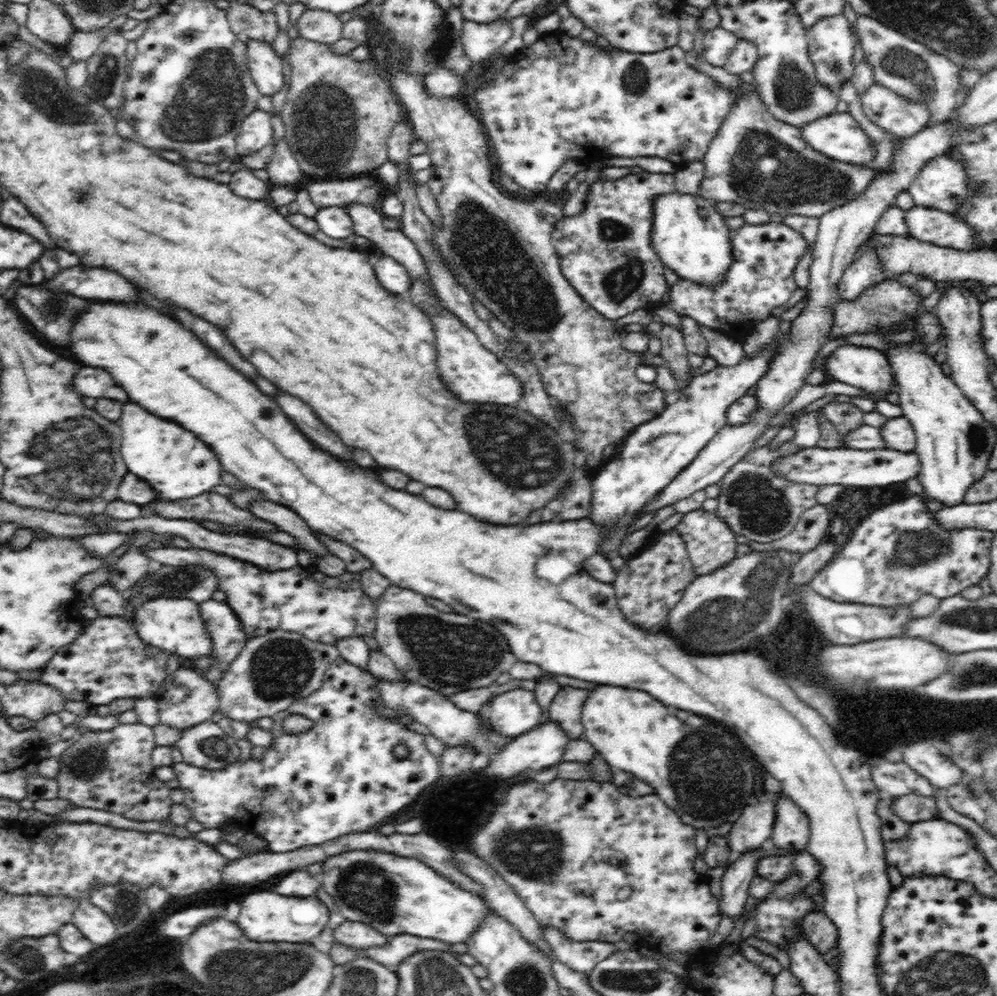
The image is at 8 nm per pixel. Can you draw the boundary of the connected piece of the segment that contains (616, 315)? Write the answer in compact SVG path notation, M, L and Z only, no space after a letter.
M642 170L617 180L601 177L589 186L585 205L577 215L560 217L554 225L551 243L554 245L562 273L572 287L594 311L616 321L634 310L647 308L653 302L665 302L669 285L664 277L664 264L651 245L653 204L655 196L676 191L673 174L652 173Z

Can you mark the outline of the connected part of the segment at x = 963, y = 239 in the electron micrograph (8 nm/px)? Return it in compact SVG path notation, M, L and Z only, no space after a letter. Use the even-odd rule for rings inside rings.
M915 204L905 211L904 220L914 239L958 250L980 249L976 231L953 213Z

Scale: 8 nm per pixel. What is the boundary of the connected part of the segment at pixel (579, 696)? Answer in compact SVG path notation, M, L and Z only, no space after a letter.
M562 685L550 703L550 720L562 725L562 729L572 737L572 740L582 737L581 714L588 693L586 689Z

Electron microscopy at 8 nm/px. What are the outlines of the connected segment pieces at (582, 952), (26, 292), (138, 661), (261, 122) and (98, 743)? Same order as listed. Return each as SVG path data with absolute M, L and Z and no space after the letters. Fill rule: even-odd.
M542 926L542 937L548 941L556 959L583 977L591 974L599 962L617 951L614 943L568 940L553 926Z
M26 281L18 290L16 290L12 299L16 309L20 311L23 320L28 321L32 329L40 332L48 342L54 346L69 346L68 332L74 320L89 303L88 299L74 296L73 294L64 294L64 292L48 291L46 287L33 285Z
M98 616L91 620L83 628L83 632L66 646L58 649L58 652L46 663L41 670L41 682L60 691L65 701L80 700L89 702L93 708L101 704L110 704L118 698L133 697L137 699L158 696L158 690L167 677L166 662L169 658L167 652L152 645L147 645L129 620L124 617Z
M257 108L242 119L235 138L237 155L248 156L274 143L271 115Z
M144 723L122 724L111 730L80 731L75 742L59 756L60 771L55 778L59 786L59 797L78 807L95 808L116 813L134 821L165 821L170 818L173 805L171 789L155 775L151 756L157 747L154 744L154 729Z

